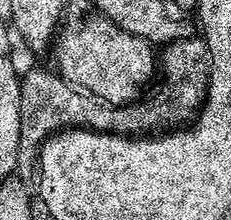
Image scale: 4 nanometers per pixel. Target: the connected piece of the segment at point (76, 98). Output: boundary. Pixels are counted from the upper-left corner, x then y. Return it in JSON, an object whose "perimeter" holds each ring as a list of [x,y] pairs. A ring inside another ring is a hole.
{"perimeter":[[[198,36],[184,37],[163,47],[162,72],[166,80],[165,96],[158,104],[144,106],[142,102],[126,105],[108,105],[97,100],[87,92],[75,88],[67,80],[42,70],[32,68],[26,74],[21,75],[20,102],[19,102],[19,140],[16,151],[16,176],[26,186],[33,185],[39,175],[39,156],[43,143],[57,132],[70,128],[86,128],[92,132],[108,132],[116,135],[144,136],[158,132],[168,127],[174,128],[189,123],[198,113],[204,101],[208,97],[209,74],[211,72],[211,60],[209,58],[208,44]]]}

